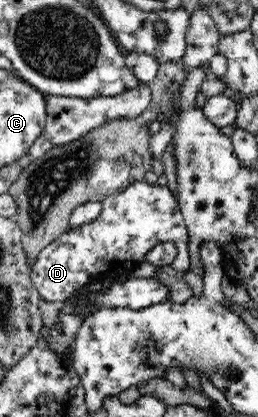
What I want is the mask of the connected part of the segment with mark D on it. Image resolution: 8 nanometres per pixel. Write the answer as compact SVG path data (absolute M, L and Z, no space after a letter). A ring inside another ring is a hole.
M133 181L126 189L116 194L109 195L102 202L100 215L90 223L82 224L77 228L68 228L59 235L51 244L48 244L39 253L31 265L31 280L41 296L41 300L64 303L74 297L78 290L88 283L111 281L113 278L124 277L128 272L138 269L140 263L146 262L146 255L156 244L172 242L176 244L177 253L171 266L176 271L188 272L191 259L188 251L190 235L180 209L177 196L166 186L148 184L145 181Z

